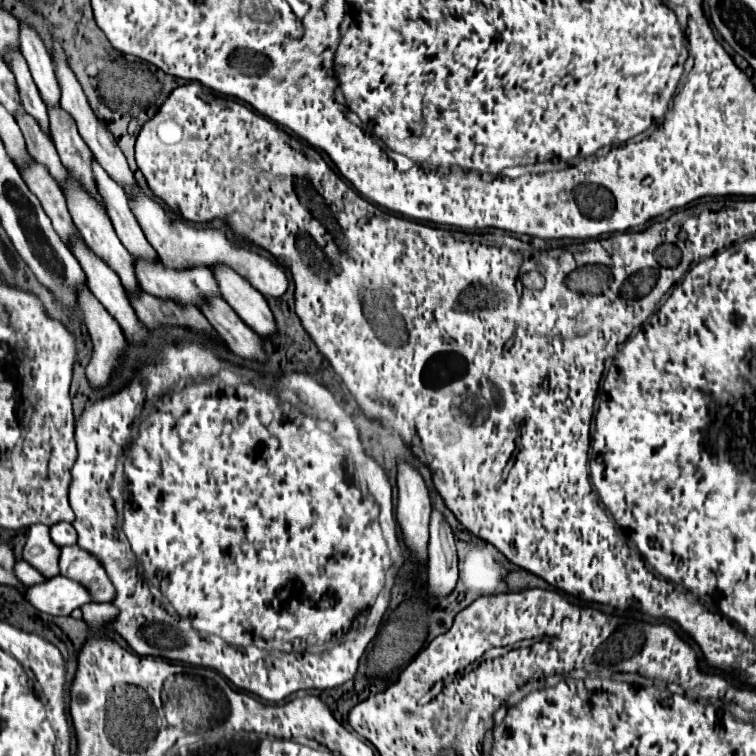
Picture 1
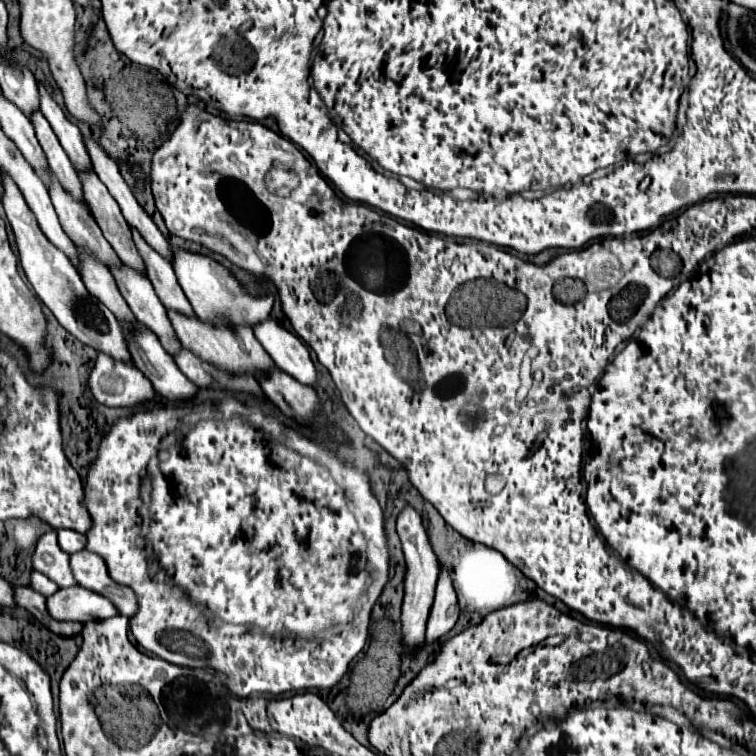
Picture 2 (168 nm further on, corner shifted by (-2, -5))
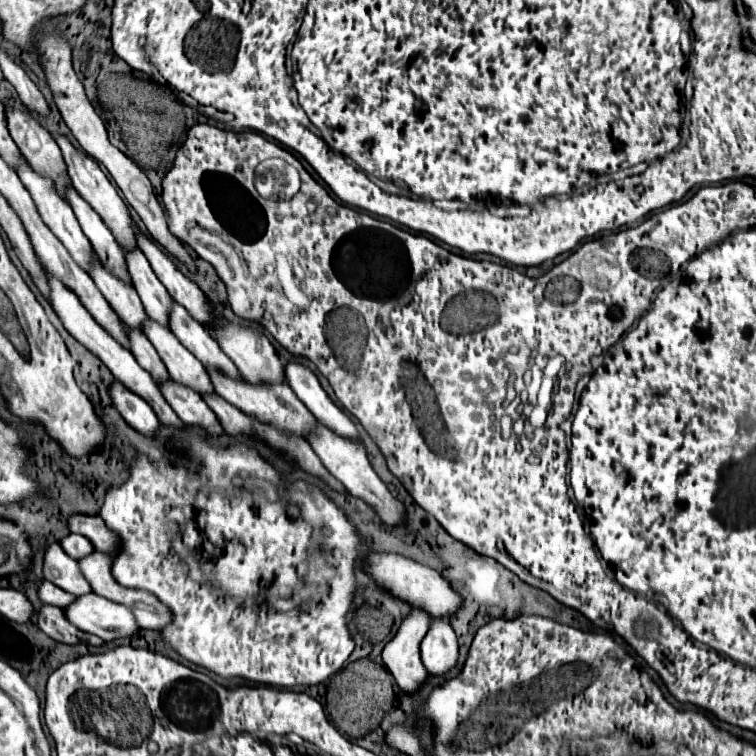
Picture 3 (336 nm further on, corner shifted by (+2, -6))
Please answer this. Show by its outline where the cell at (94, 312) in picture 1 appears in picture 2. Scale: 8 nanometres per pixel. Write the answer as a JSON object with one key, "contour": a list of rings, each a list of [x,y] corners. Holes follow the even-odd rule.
{"contour":[[[98,353],[96,367],[90,373],[90,389],[94,399],[106,407],[136,407],[144,401],[150,401],[156,393],[150,381],[140,373],[140,369],[136,369],[132,363],[114,361],[112,357],[104,353]]]}

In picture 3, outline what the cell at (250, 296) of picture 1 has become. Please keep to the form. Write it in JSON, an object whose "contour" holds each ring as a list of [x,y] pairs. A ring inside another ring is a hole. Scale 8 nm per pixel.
{"contour":[[[284,362],[284,374],[288,386],[294,390],[294,394],[306,404],[306,408],[320,420],[330,426],[336,434],[346,434],[348,438],[358,438],[354,422],[328,398],[328,394],[322,390],[316,374],[300,364],[300,362]]]}

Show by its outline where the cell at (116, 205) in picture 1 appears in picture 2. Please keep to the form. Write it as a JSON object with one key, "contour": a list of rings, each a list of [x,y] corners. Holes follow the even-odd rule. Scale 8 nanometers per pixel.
{"contour":[[[132,229],[134,235],[134,243],[146,263],[148,269],[148,279],[154,285],[154,291],[158,295],[158,299],[164,303],[164,307],[168,309],[178,309],[180,313],[186,313],[188,317],[194,317],[192,305],[190,301],[186,301],[186,295],[182,293],[182,287],[178,287],[178,279],[174,277],[174,269],[172,265],[160,257],[146,241],[142,241],[140,233],[136,229]]]}

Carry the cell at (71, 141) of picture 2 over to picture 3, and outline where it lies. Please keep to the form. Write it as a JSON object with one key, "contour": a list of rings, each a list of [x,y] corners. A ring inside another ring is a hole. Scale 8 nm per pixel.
{"contour":[[[54,132],[52,134],[56,144],[60,146],[62,150],[62,156],[64,156],[64,162],[66,162],[66,170],[68,170],[68,176],[72,180],[72,186],[78,190],[78,194],[82,194],[82,198],[86,198],[86,202],[90,202],[90,206],[94,206],[94,210],[98,210],[98,214],[102,214],[102,220],[106,222],[106,226],[110,226],[114,238],[124,244],[126,248],[132,248],[136,246],[134,242],[134,234],[132,234],[132,218],[128,214],[128,208],[124,204],[124,200],[118,196],[116,188],[110,184],[108,176],[102,172],[102,168],[98,166],[98,162],[94,158],[90,158],[84,150],[78,150],[70,144],[70,140],[60,134],[60,132]]]}

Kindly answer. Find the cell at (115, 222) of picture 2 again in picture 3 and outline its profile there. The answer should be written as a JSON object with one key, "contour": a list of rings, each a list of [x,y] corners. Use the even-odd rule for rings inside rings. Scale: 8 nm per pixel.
{"contour":[[[140,248],[124,250],[124,258],[132,284],[138,290],[138,296],[146,308],[146,314],[150,314],[150,318],[158,318],[158,322],[166,322],[166,298],[170,298],[170,294],[156,278],[150,262]]]}

